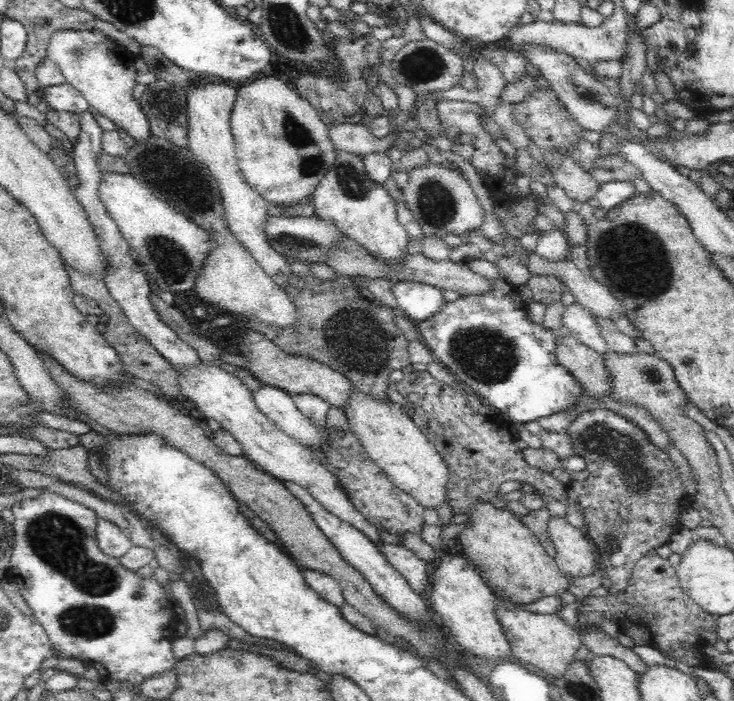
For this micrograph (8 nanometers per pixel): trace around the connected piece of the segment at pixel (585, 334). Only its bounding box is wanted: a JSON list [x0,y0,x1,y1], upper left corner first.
[561,302,608,355]

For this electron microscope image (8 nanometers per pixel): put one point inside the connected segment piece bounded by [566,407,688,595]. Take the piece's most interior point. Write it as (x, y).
(632, 501)

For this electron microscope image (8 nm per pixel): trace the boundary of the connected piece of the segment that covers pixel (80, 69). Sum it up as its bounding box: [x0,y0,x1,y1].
[47,28,152,142]

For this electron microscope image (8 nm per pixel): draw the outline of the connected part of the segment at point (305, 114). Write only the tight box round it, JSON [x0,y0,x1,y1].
[230,76,337,206]

